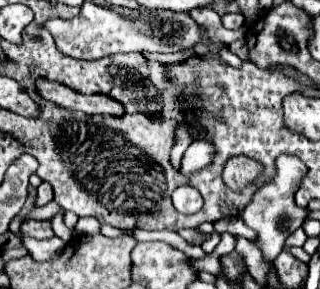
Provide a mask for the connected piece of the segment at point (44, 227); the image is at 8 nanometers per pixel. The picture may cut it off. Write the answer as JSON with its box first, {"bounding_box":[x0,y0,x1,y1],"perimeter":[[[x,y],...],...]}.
{"bounding_box":[20,220,54,240],"perimeter":[[[26,220],[26,222],[22,222],[20,230],[22,230],[22,234],[26,234],[26,236],[32,236],[32,238],[36,238],[36,240],[42,240],[42,238],[52,238],[52,236],[54,236],[50,222]]]}

